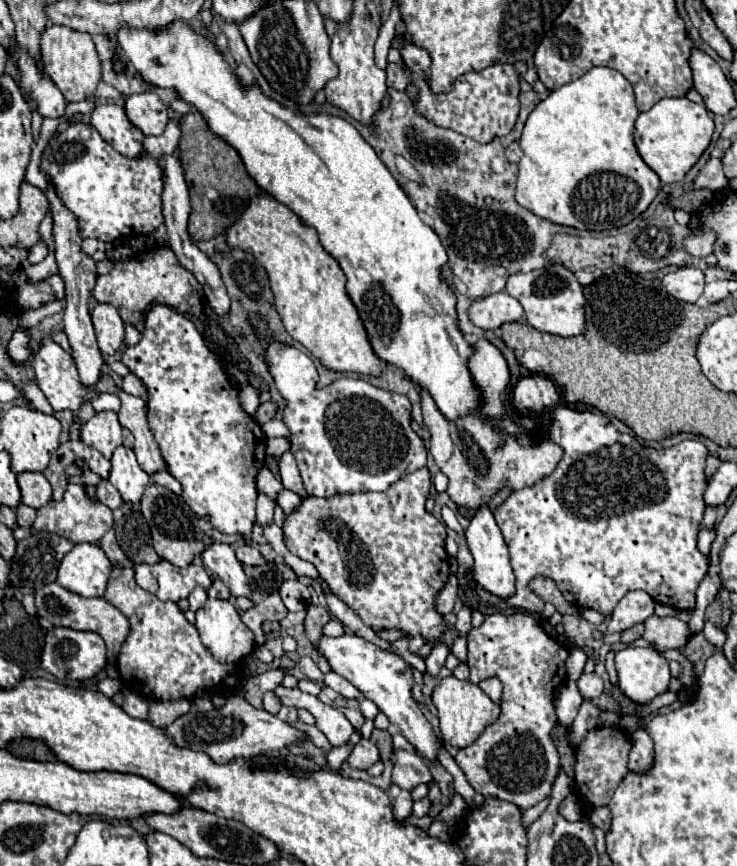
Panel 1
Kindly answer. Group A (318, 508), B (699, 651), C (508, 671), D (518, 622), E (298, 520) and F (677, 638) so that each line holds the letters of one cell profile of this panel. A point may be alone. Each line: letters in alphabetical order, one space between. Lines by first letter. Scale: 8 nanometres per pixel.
A E
B
C D
F

